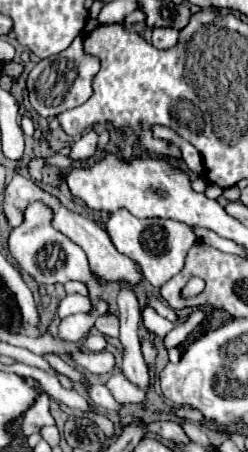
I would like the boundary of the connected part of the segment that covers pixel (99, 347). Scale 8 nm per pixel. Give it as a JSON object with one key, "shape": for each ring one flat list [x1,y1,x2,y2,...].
{"shape":[[88,335,86,337,86,341,82,343,84,345,84,349,88,349,88,351,104,351,106,349,106,339,102,337,102,335]]}

